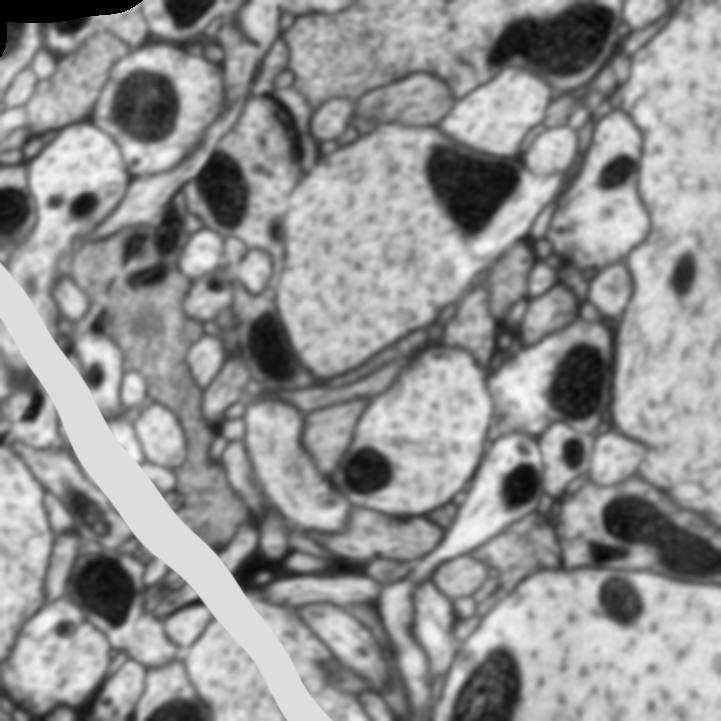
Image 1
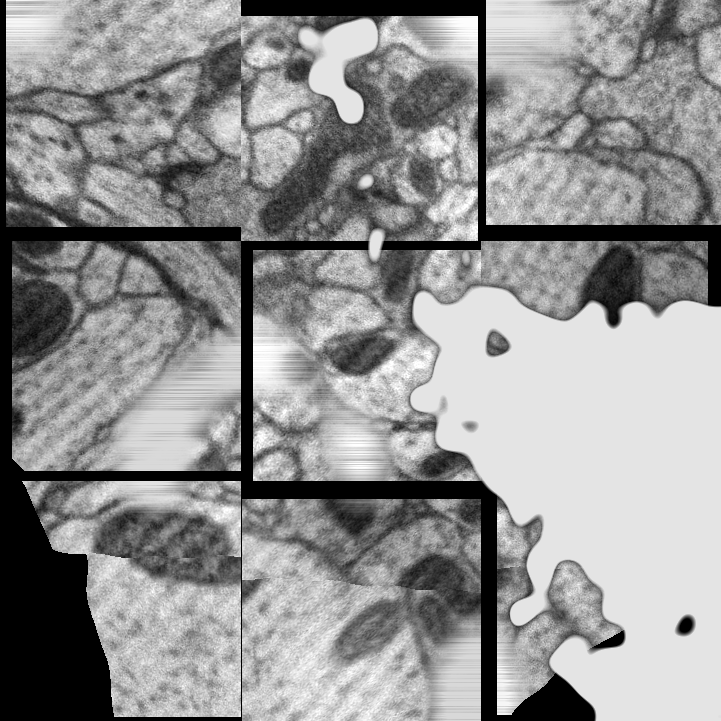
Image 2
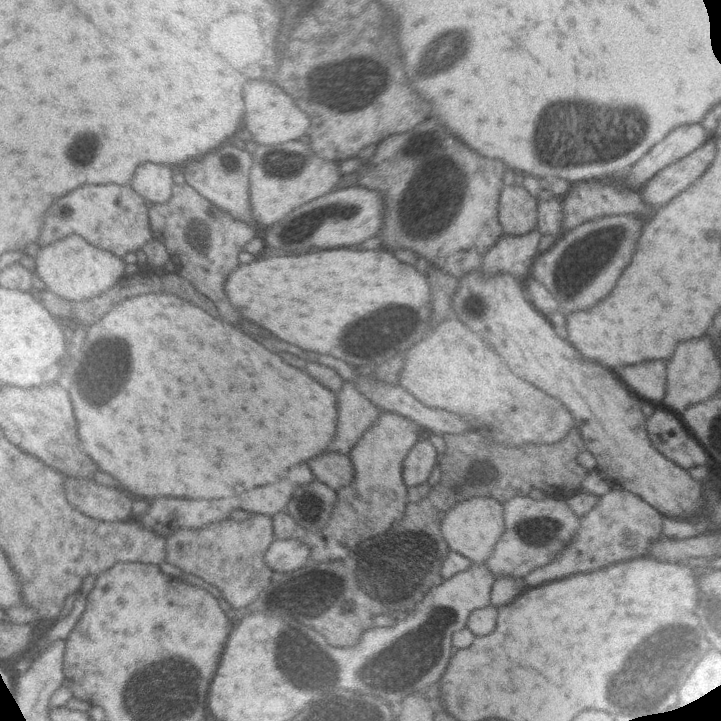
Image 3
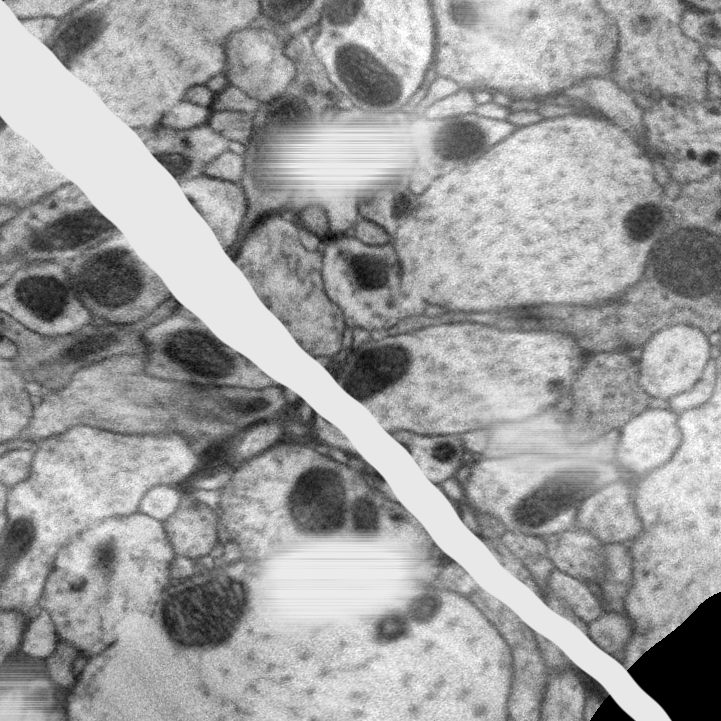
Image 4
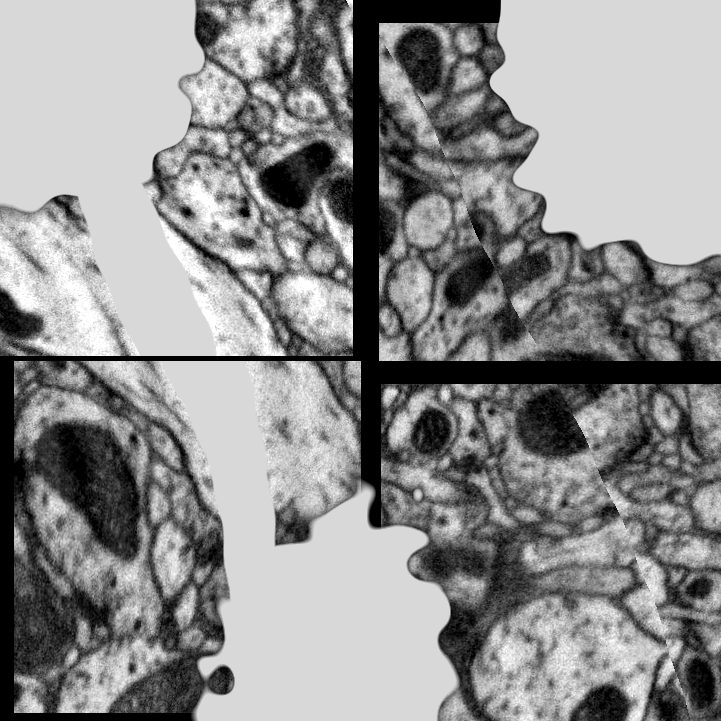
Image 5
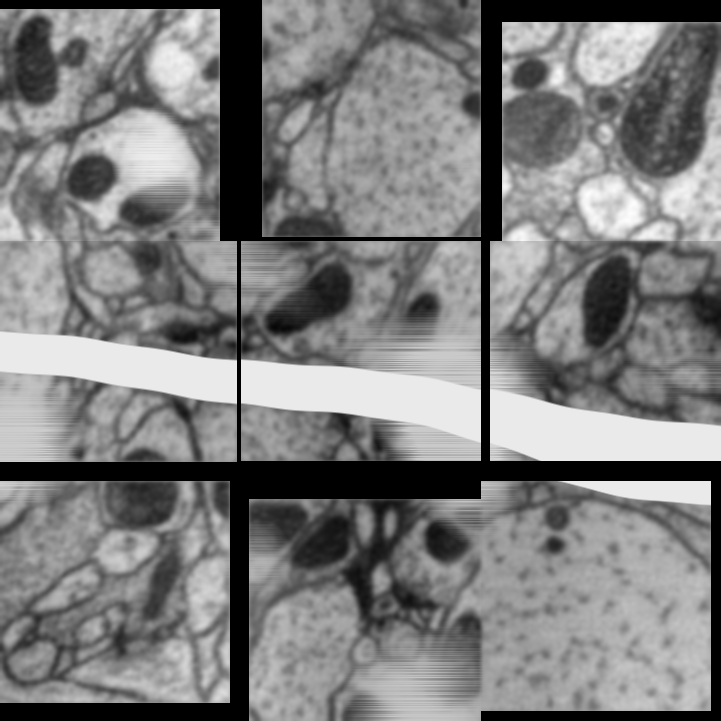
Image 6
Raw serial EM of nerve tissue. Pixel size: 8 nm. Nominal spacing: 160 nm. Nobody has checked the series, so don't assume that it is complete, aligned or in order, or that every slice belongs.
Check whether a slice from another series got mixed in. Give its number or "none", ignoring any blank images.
5

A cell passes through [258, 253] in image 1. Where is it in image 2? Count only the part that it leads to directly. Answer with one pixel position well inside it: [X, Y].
[457, 199]

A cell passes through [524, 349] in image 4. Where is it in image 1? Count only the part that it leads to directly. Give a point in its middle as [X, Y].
[423, 440]

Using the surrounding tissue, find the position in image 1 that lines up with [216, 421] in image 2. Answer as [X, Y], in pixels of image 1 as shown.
[391, 605]

